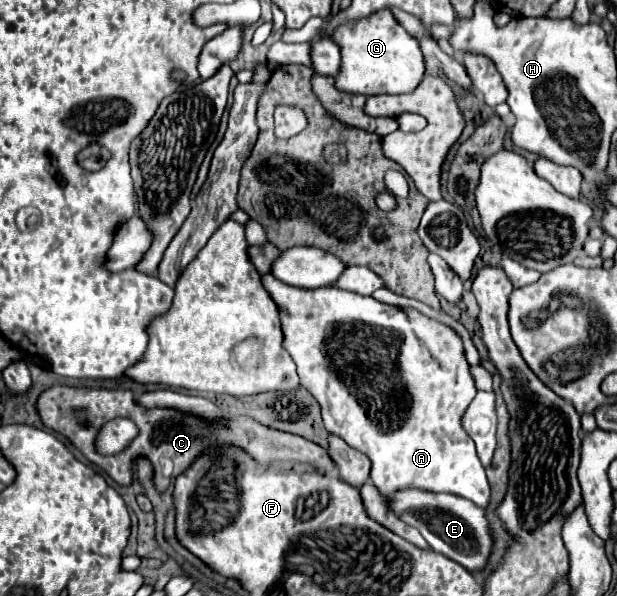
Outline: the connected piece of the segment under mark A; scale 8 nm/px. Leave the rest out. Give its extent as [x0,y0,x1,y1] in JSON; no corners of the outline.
[262,275,490,507]

